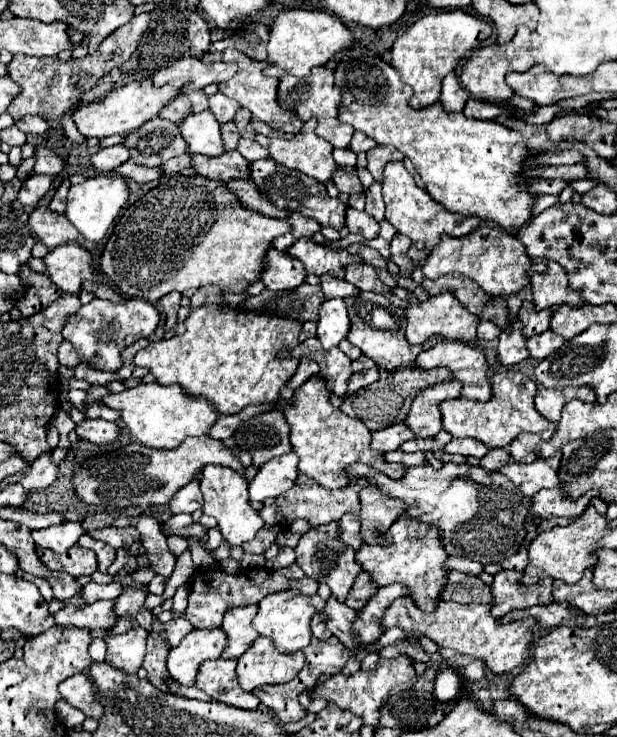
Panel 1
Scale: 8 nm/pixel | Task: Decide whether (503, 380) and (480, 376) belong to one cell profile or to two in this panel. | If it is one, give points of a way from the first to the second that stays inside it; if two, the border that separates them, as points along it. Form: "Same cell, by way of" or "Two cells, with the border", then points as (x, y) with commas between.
Two cells, with the border (461, 398), (468, 398), (469, 400), (479, 402), (491, 401), (493, 397), (493, 391), (490, 377), (492, 374)

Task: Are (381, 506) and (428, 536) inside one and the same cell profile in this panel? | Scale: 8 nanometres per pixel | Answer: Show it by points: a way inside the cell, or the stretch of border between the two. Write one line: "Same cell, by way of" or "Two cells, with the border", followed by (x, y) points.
Two cells, with the border (386, 537), (388, 531), (390, 530), (390, 527), (403, 514), (405, 514)

